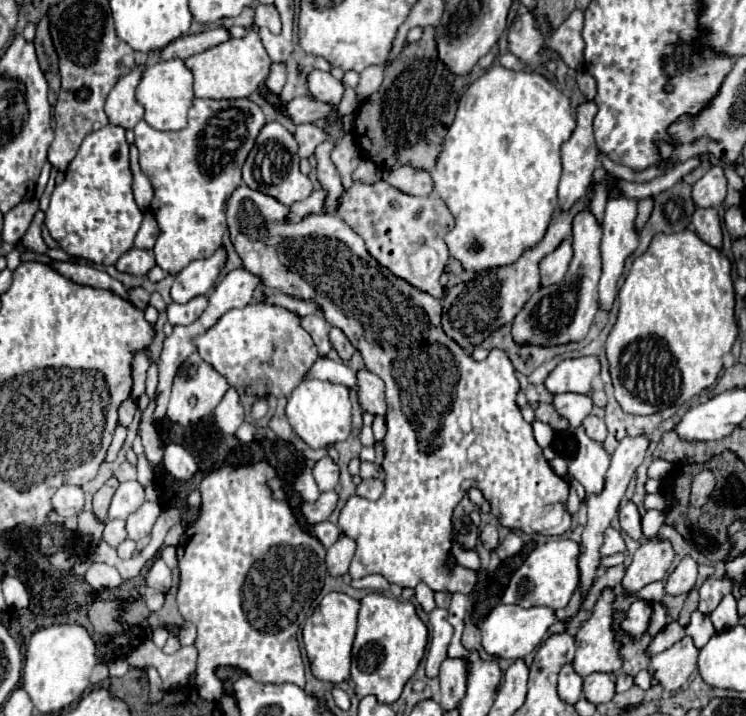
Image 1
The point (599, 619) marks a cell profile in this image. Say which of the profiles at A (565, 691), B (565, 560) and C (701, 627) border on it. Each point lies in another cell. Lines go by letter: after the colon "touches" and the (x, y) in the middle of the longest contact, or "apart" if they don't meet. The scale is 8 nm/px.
A: touches (576, 671)
B: apart
C: apart

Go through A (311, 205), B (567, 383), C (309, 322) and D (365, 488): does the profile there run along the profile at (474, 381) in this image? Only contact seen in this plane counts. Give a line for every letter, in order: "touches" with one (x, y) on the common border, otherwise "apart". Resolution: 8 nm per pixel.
A: touches (302, 218)
B: apart
C: touches (326, 320)
D: touches (371, 499)

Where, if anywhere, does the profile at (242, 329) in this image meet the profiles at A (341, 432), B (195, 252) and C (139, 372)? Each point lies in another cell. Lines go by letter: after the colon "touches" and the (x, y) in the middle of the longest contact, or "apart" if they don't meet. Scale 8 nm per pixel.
A: touches (295, 389)
B: apart
C: apart

